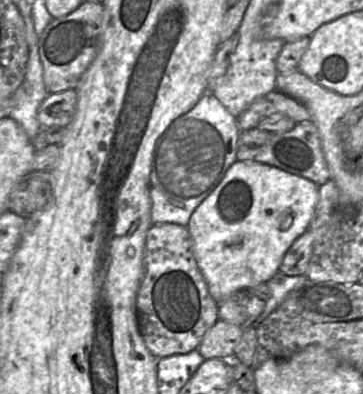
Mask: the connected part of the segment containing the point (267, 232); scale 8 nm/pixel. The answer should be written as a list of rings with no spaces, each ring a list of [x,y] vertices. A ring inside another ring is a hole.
[[[234,162],[219,185],[195,209],[186,226],[197,265],[214,300],[222,303],[235,292],[266,283],[280,272],[286,252],[308,230],[318,199],[319,186],[307,178],[259,162]]]

